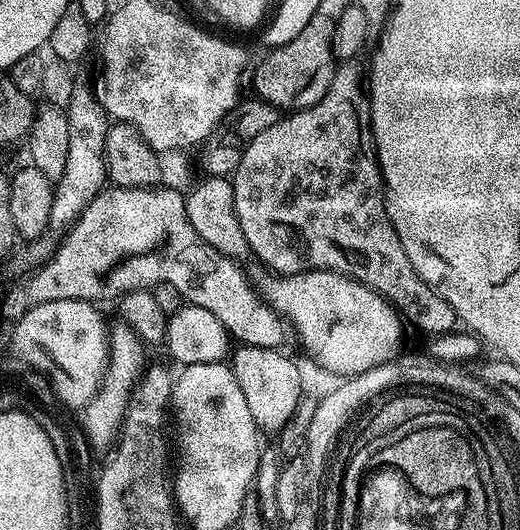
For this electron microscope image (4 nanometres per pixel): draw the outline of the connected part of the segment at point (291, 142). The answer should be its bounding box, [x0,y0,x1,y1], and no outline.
[231,59,459,337]

